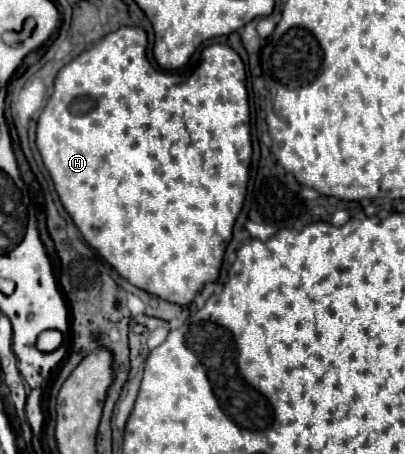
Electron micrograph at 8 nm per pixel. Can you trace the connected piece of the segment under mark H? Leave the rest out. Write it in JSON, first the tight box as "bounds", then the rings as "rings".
{"bounds":[36,27,252,305],"rings":[[[120,27],[118,31],[106,35],[98,41],[90,51],[80,53],[68,65],[64,65],[54,81],[54,93],[48,99],[36,129],[36,145],[42,155],[42,161],[52,177],[56,179],[56,193],[84,235],[84,239],[132,285],[144,289],[164,301],[176,305],[190,305],[194,297],[204,289],[206,283],[212,283],[220,275],[222,257],[226,251],[226,243],[232,239],[232,227],[236,217],[242,211],[242,203],[246,197],[248,185],[248,167],[252,157],[252,139],[250,139],[250,105],[246,91],[246,69],[240,55],[228,45],[208,45],[202,49],[200,65],[190,73],[190,77],[180,83],[174,81],[174,75],[158,71],[146,59],[148,37],[142,27]]]}

